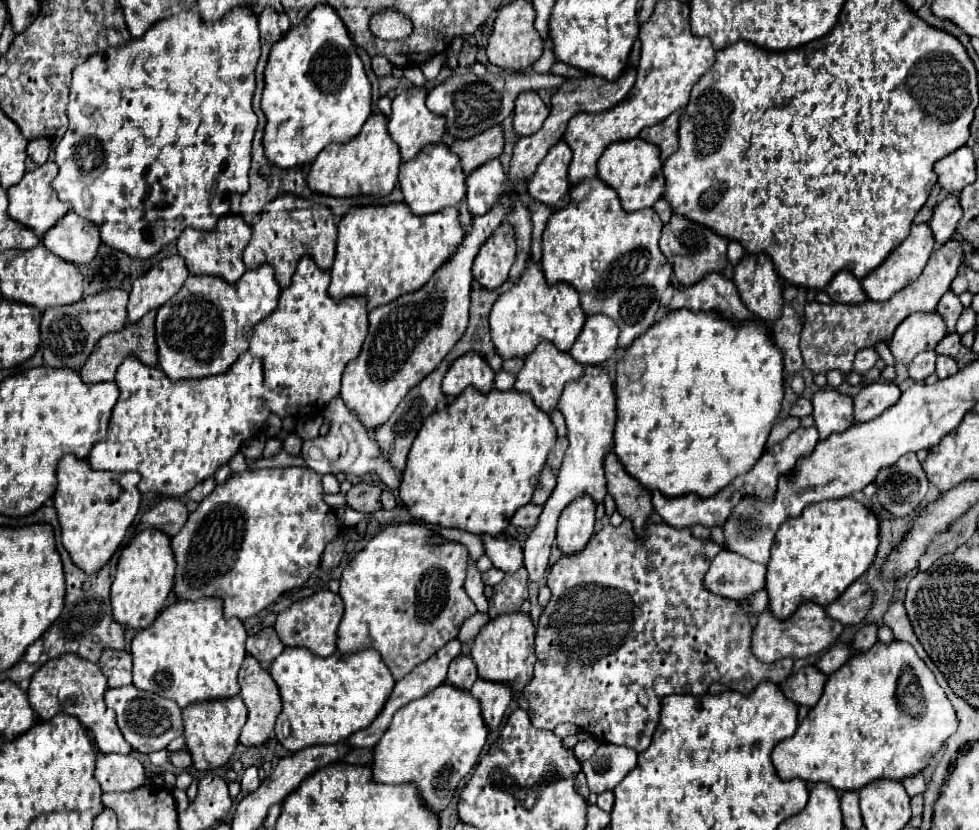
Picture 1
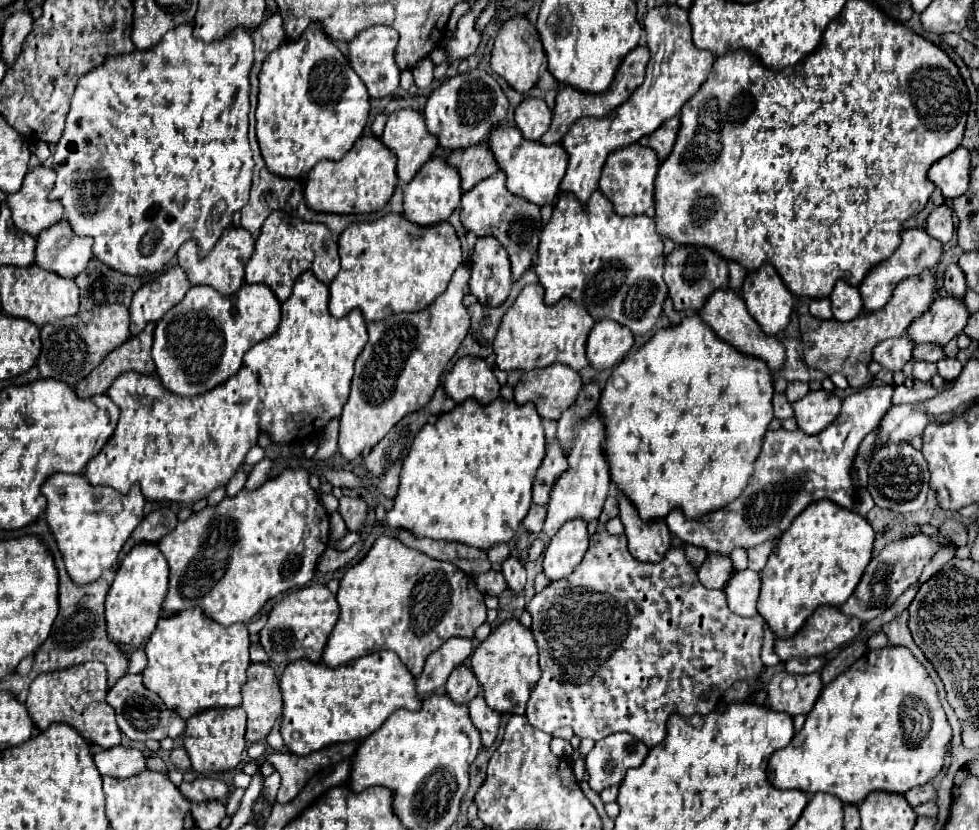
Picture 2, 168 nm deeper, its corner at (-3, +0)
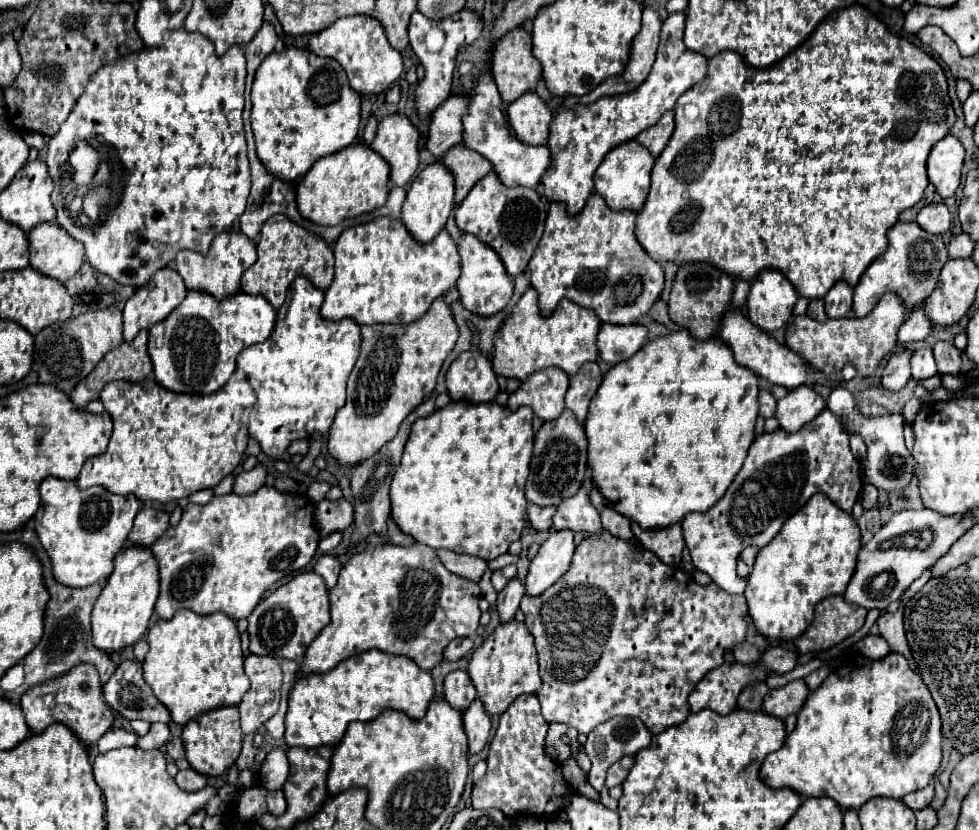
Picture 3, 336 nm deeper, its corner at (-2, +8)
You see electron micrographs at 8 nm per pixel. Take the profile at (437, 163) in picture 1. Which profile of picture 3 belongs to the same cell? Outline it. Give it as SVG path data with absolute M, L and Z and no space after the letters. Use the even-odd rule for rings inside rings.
M436 162L424 168L412 182L402 206L402 222L412 234L412 238L416 238L416 242L426 244L440 230L444 230L452 208L454 208L454 176L452 172L448 172L448 168L444 168L442 162Z

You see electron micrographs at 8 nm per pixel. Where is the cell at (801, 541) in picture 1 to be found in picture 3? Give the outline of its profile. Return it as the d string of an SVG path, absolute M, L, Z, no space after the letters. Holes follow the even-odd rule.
M812 496L756 556L748 576L748 588L744 590L754 628L768 642L796 640L812 624L814 606L820 600L844 594L854 574L860 546L860 530L854 518L836 508L828 496Z

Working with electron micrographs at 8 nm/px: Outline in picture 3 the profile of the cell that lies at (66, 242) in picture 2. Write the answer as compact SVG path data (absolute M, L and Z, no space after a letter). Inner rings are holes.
M44 222L30 230L30 266L58 282L70 280L84 264L84 248L56 222Z

